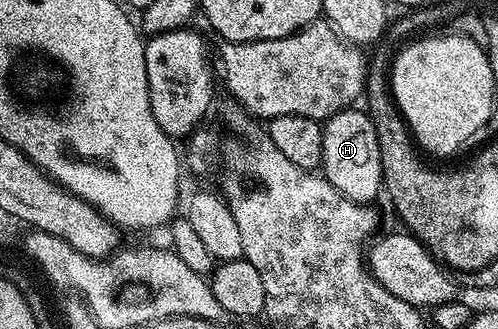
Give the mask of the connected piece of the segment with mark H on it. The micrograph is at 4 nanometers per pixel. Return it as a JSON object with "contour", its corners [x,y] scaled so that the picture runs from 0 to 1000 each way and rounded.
{"contour":[[[711,325],[689,331],[649,377],[647,532],[693,602],[719,620],[745,620],[769,571],[765,468],[757,432],[753,371],[735,337],[713,340]]]}

